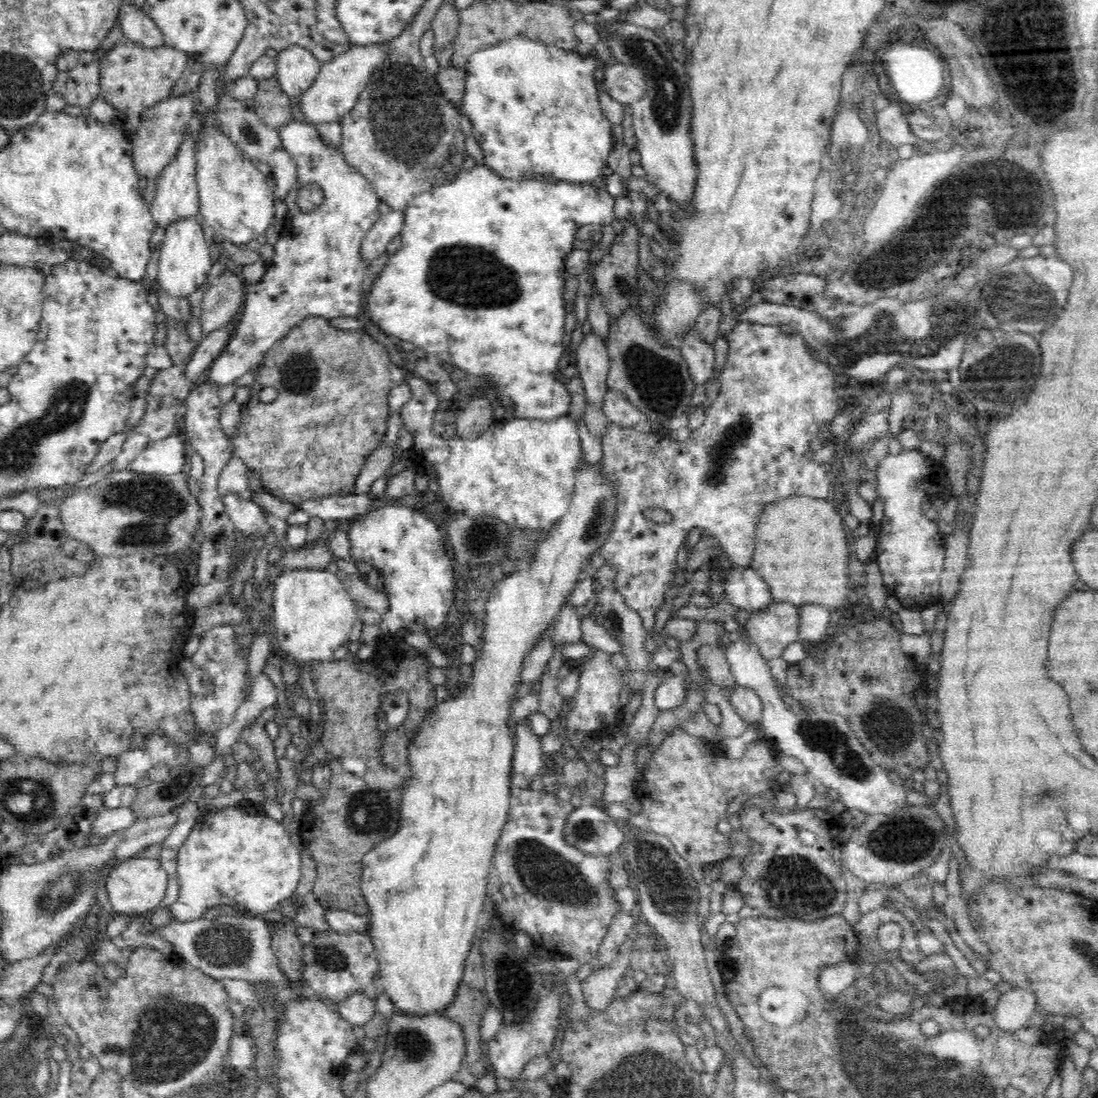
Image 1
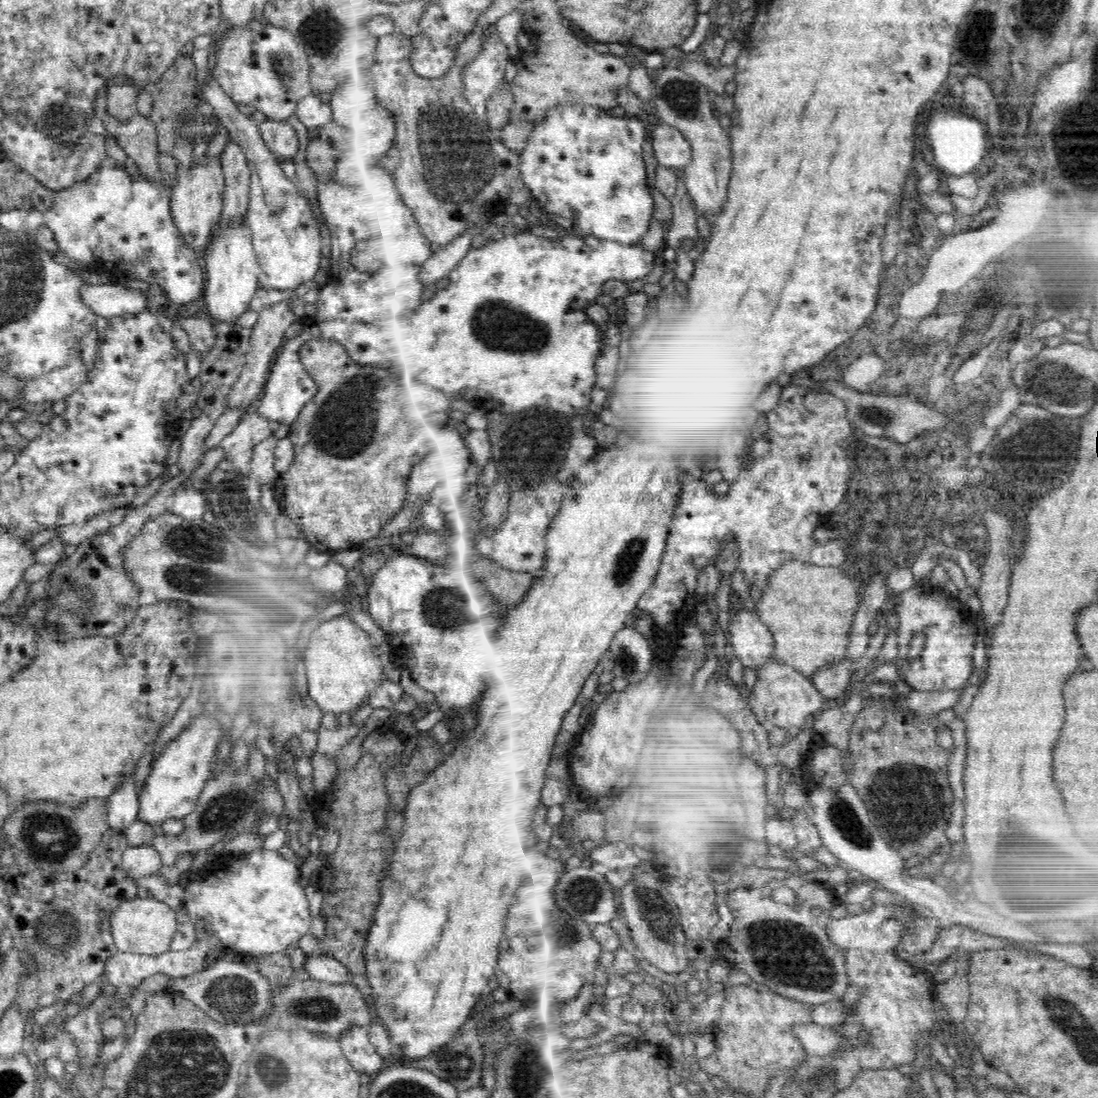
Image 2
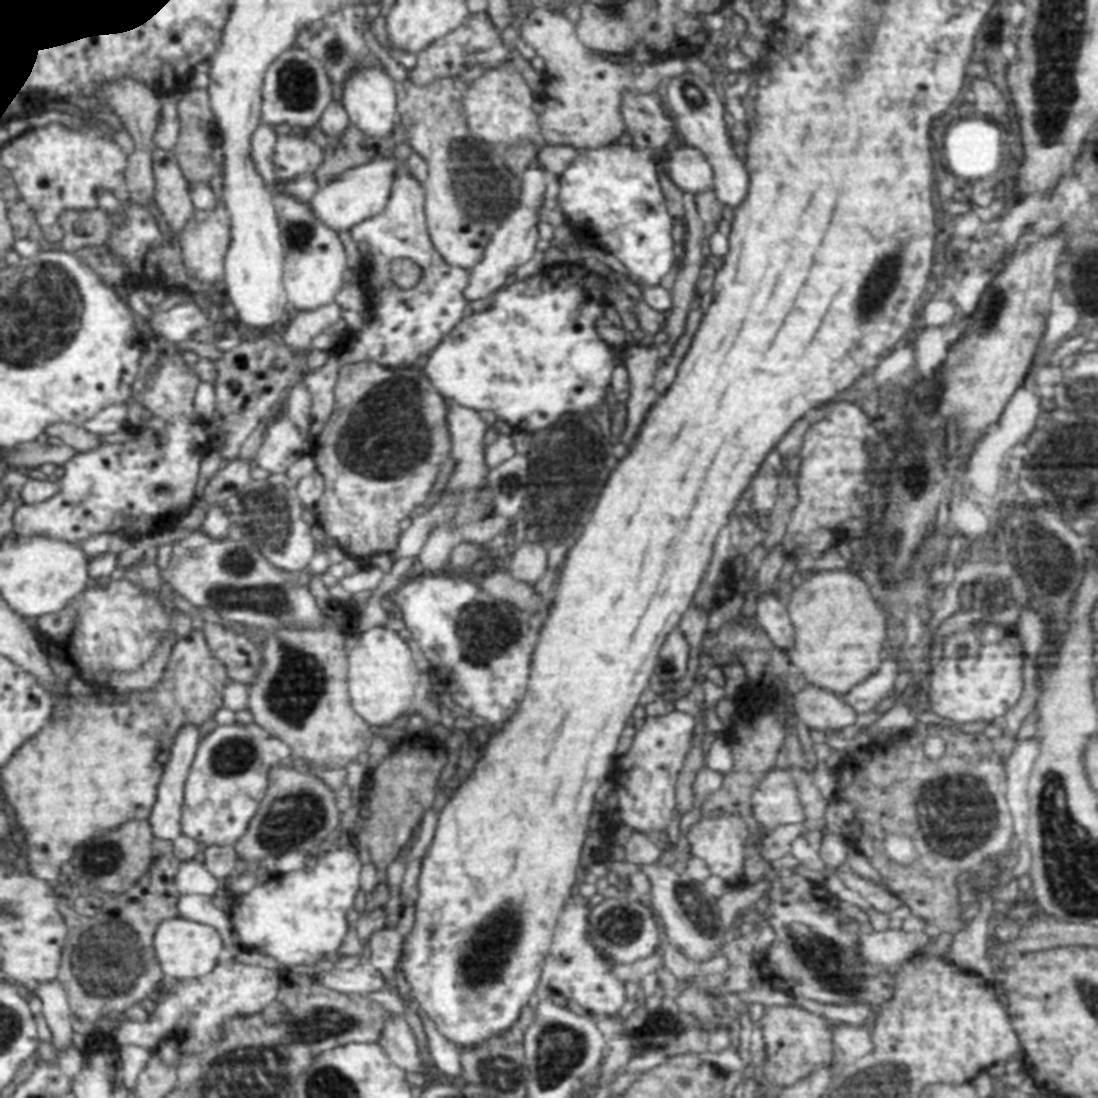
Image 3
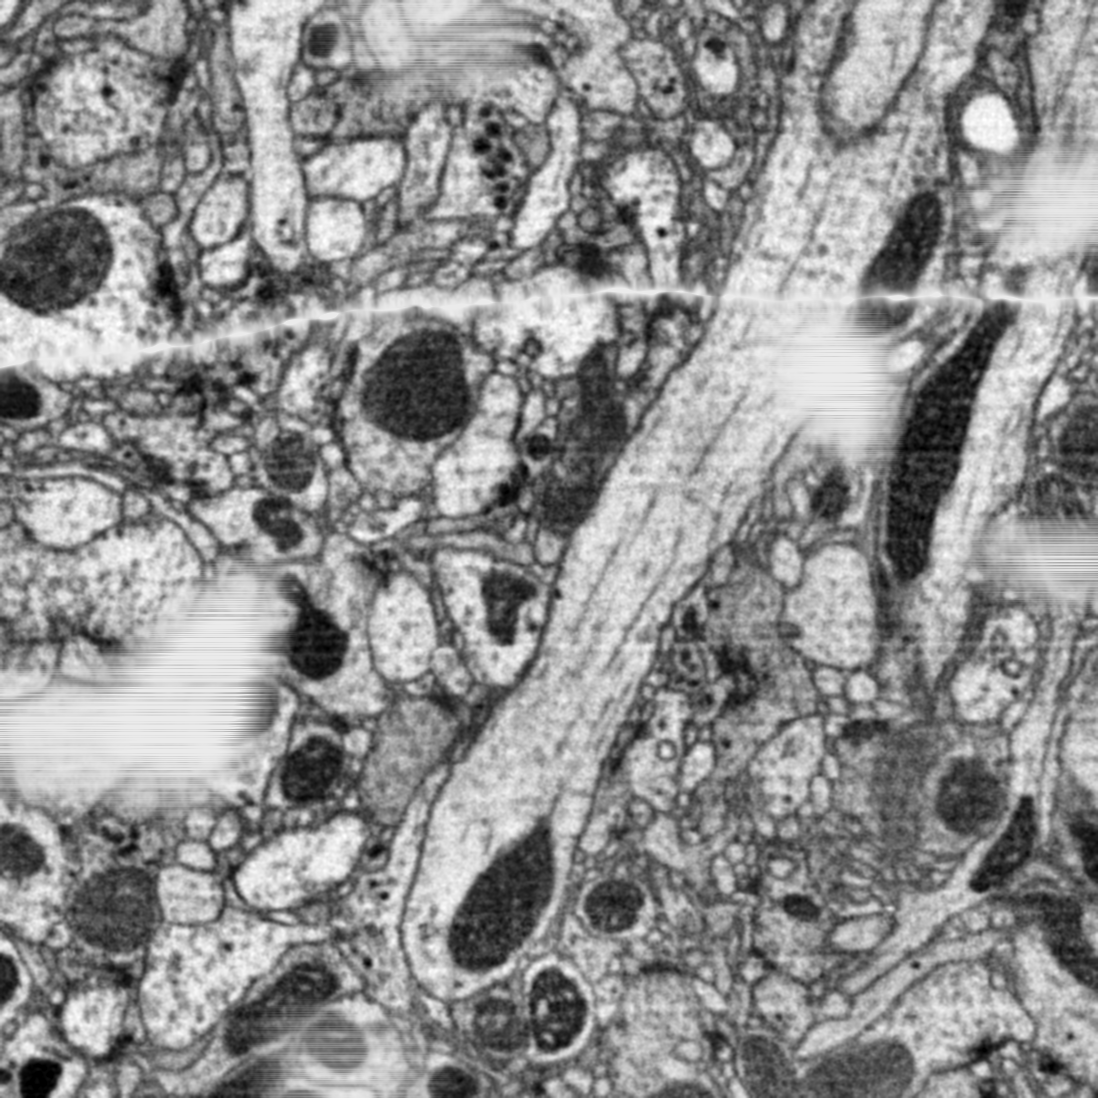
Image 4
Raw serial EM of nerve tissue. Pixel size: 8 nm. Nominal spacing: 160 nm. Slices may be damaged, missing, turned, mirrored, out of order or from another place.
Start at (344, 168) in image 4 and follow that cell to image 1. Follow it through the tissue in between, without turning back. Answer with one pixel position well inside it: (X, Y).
(336, 90)

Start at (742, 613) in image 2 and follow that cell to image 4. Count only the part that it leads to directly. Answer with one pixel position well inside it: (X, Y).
(786, 560)

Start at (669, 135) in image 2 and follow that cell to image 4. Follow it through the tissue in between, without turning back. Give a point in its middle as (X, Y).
(711, 147)

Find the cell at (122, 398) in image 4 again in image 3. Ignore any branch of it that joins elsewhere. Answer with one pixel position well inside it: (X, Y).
(83, 442)

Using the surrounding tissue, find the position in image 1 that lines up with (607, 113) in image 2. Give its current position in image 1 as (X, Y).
(553, 61)

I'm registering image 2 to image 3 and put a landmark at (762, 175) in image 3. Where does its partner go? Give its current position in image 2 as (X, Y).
(735, 161)

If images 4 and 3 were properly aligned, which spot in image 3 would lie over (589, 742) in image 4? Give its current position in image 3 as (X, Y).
(575, 779)

